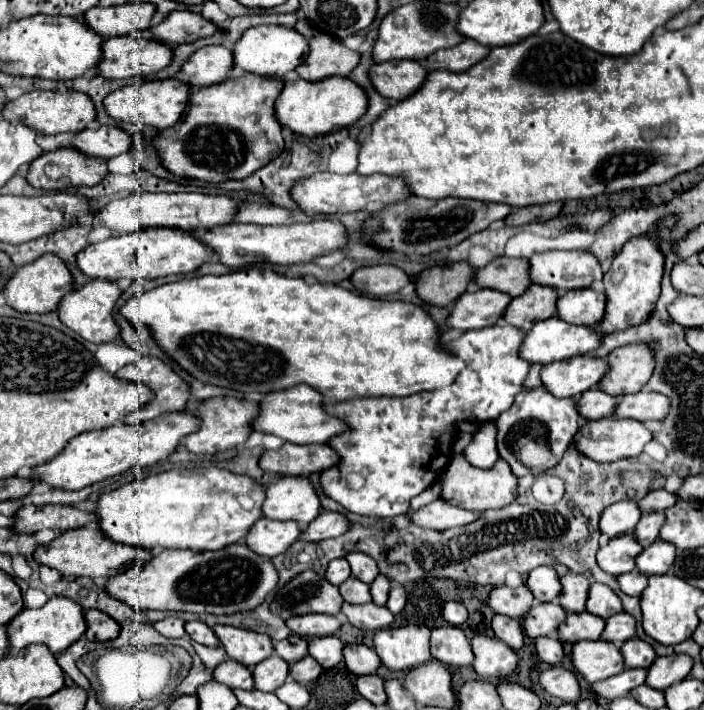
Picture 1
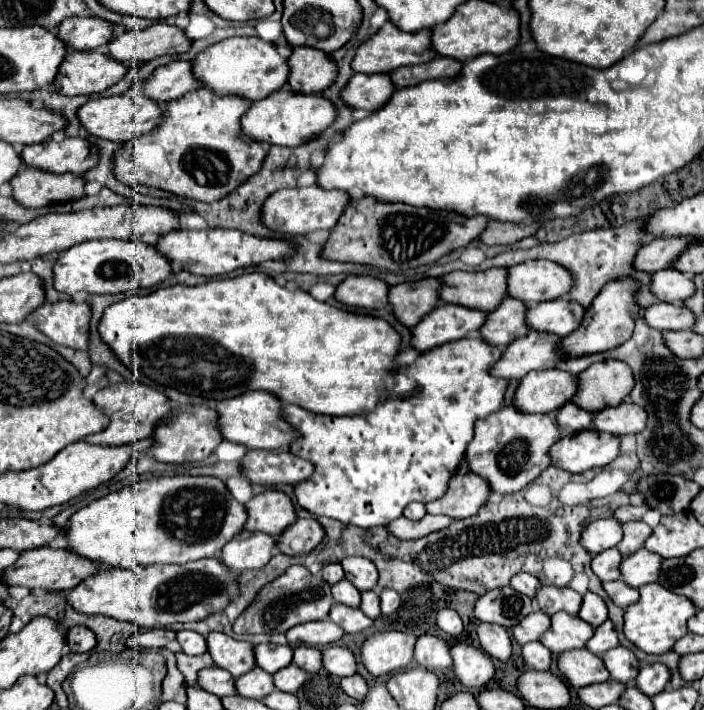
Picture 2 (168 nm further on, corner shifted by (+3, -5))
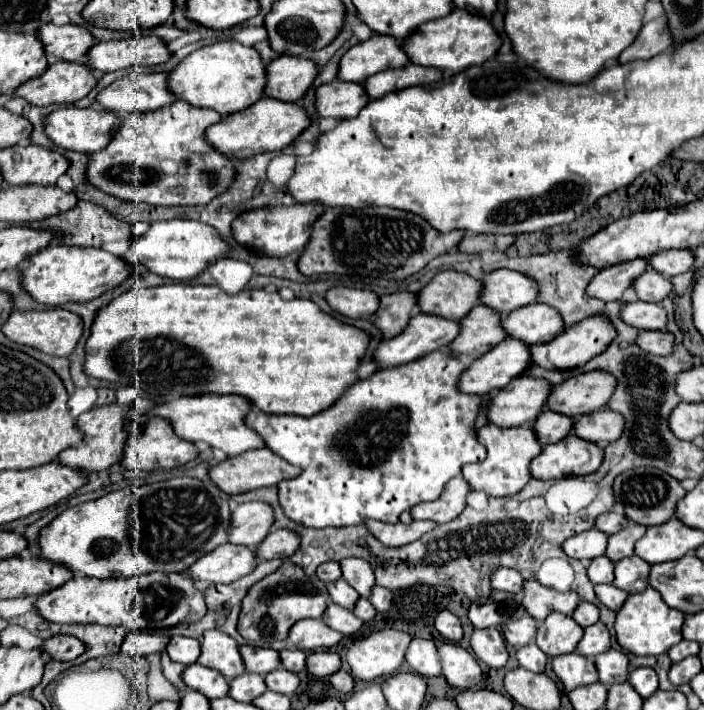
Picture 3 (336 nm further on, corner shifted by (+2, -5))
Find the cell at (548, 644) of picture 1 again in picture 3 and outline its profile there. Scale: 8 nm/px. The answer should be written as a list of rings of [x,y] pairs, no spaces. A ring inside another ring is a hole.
[[[535,642],[521,646],[517,650],[517,660],[519,660],[521,668],[531,670],[531,672],[543,672],[545,664],[547,664],[547,656],[539,650],[539,646],[535,646]]]

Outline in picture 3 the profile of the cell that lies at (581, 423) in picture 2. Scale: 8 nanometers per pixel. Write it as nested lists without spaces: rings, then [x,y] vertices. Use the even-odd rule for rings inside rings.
[[[543,410],[533,424],[533,430],[541,444],[553,444],[565,438],[571,432],[571,426],[573,426],[573,420],[563,418],[563,414]]]

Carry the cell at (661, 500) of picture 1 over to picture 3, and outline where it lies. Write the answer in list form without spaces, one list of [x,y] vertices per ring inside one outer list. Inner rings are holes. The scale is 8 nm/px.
[[[605,512],[605,514],[599,514],[595,520],[595,528],[605,534],[615,534],[623,530],[623,526],[627,526],[627,518],[623,518],[621,512]]]

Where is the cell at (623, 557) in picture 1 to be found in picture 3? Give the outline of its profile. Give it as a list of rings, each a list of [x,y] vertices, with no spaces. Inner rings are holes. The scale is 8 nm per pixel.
[[[607,556],[593,558],[587,576],[593,584],[613,584],[613,562]]]

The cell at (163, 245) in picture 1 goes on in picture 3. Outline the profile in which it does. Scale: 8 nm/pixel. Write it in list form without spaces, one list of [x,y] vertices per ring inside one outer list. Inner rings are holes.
[[[53,242],[37,254],[29,256],[29,264],[19,272],[21,288],[35,302],[45,306],[61,306],[67,302],[87,302],[101,296],[103,292],[113,290],[131,274],[131,266],[127,266],[123,258],[113,256],[101,248],[67,250],[67,246],[55,246]]]

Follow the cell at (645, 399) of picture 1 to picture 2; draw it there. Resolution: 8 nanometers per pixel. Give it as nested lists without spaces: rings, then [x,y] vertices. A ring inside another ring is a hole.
[[[622,402],[620,406],[604,408],[594,416],[594,430],[610,434],[638,434],[646,428],[646,410],[634,402]]]

